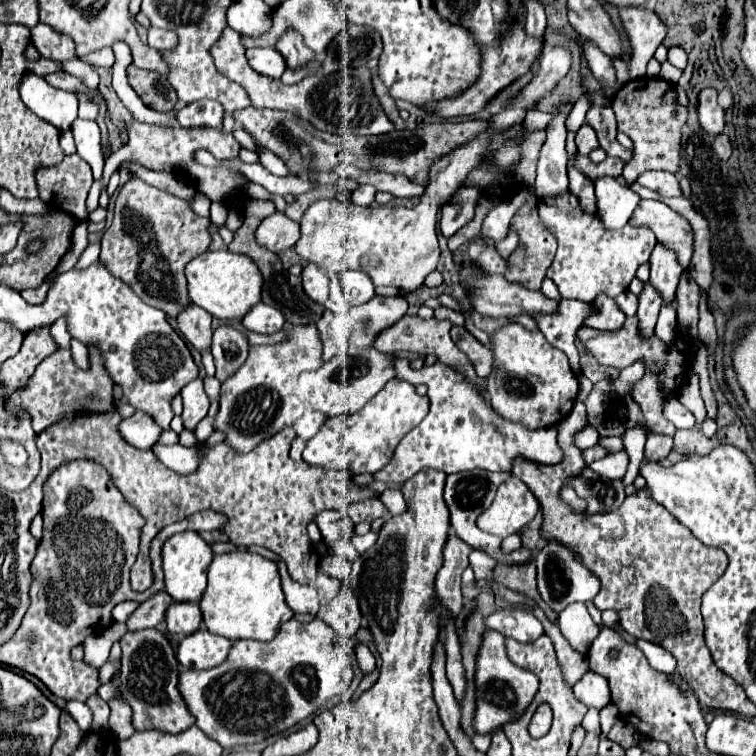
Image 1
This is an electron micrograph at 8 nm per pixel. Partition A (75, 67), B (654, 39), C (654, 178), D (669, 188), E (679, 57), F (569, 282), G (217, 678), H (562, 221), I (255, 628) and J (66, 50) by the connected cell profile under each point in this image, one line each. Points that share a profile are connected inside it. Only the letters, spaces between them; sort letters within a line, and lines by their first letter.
A
B
C D
E
F H
G
I
J

